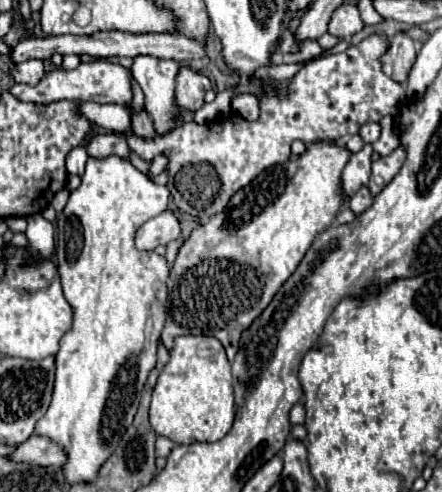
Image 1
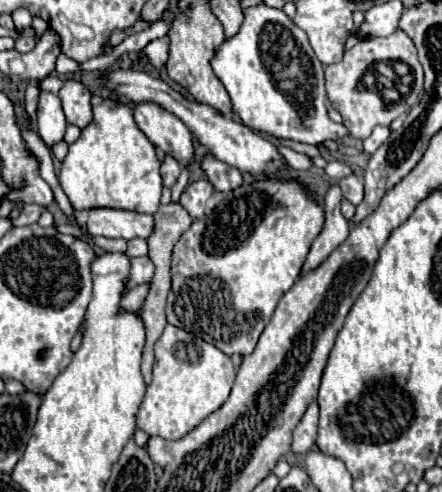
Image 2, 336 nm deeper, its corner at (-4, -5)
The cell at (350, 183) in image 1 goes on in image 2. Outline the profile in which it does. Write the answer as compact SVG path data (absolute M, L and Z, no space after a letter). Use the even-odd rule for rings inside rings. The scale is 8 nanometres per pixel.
M334 184L328 188L328 194L324 198L326 224L324 224L320 236L314 240L302 272L308 272L310 268L316 268L318 264L322 264L322 260L326 260L326 256L330 256L330 252L348 238L350 224L340 212L340 202L342 202L342 192L340 192L340 186Z

